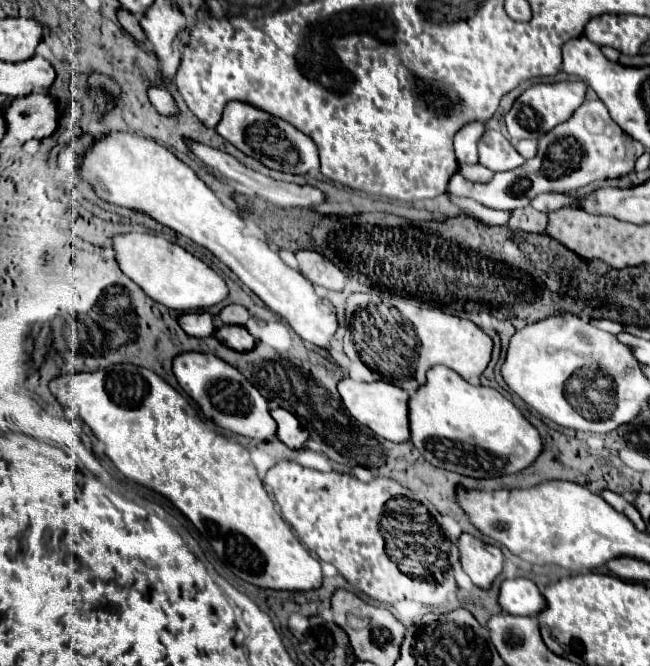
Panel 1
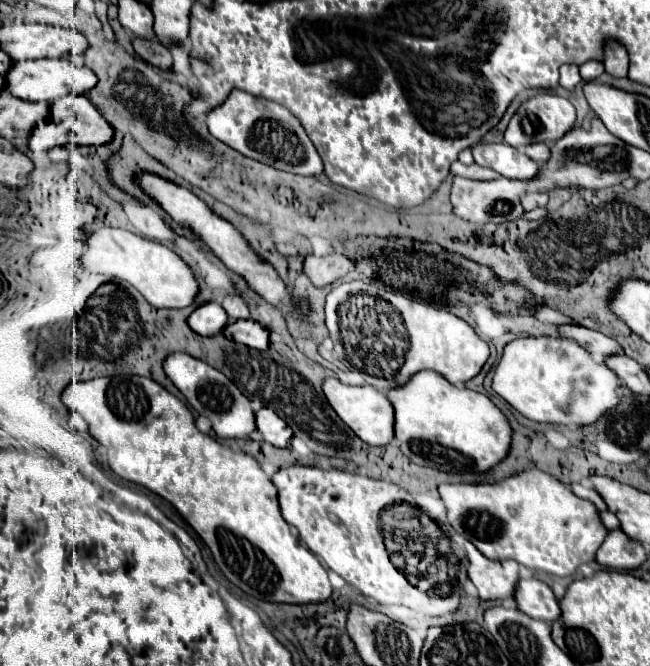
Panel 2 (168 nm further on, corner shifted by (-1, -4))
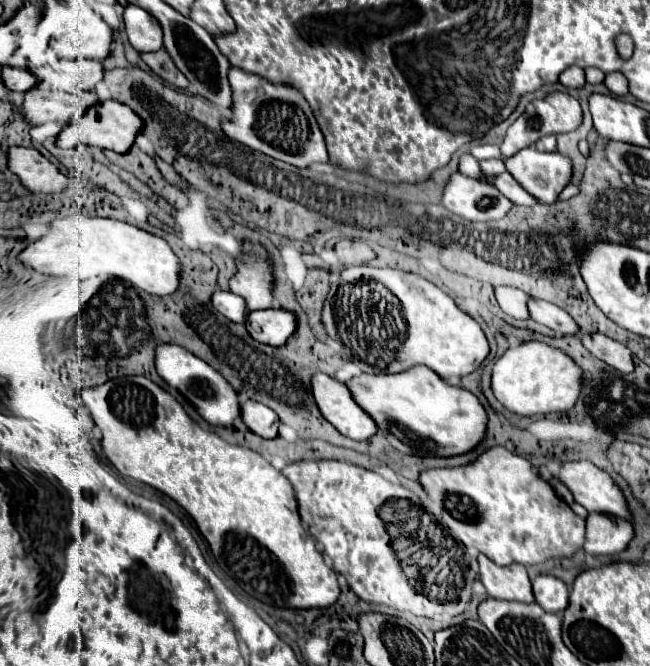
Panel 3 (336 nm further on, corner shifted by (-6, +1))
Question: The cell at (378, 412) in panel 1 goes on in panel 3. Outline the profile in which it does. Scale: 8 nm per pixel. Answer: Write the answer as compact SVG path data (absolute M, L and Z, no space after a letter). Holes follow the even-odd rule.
M315 374L311 378L311 390L321 416L343 436L367 440L375 434L373 420L353 402L345 384L333 380L329 374Z

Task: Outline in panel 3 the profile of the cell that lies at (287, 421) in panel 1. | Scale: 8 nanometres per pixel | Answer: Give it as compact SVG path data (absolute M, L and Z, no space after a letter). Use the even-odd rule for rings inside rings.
M247 400L243 402L241 406L241 420L245 422L245 426L261 436L261 438L275 438L277 436L277 414L273 414L269 410L269 406L261 404L261 402L253 402L253 400Z

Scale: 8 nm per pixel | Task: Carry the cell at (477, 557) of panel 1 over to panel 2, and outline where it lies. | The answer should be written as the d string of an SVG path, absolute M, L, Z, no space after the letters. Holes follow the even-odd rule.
M466 541L466 555L470 559L468 577L478 589L480 599L506 599L512 597L518 579L516 561L494 561L484 557L472 543Z

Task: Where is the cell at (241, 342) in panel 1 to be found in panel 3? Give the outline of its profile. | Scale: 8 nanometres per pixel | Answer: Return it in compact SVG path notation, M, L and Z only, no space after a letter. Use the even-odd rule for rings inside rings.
M257 310L247 316L245 324L257 342L283 346L287 338L297 330L297 316L289 310Z

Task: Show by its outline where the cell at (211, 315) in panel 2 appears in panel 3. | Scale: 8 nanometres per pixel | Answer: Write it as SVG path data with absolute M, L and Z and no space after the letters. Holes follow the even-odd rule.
M215 292L213 294L213 306L229 318L231 322L245 322L247 320L247 304L241 296L233 292Z

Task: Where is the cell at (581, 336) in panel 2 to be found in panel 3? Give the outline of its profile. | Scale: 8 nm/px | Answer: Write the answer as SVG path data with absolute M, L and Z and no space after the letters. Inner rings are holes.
M529 298L527 302L527 310L531 320L545 324L547 328L551 328L555 334L575 334L577 332L577 324L573 322L573 318L569 318L569 314L565 314L565 310L561 310L559 306L539 300L539 298Z

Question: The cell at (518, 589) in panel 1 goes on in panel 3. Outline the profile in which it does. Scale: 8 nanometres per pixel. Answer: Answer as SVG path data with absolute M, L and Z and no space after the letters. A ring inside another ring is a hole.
M541 574L533 580L533 594L537 604L553 614L561 614L569 602L567 584L549 574Z

